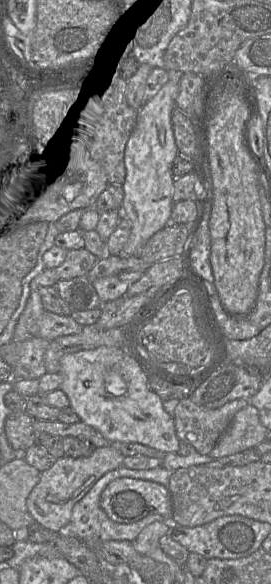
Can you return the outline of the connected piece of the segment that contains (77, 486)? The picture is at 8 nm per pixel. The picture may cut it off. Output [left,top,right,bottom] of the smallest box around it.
[27,445,125,533]

